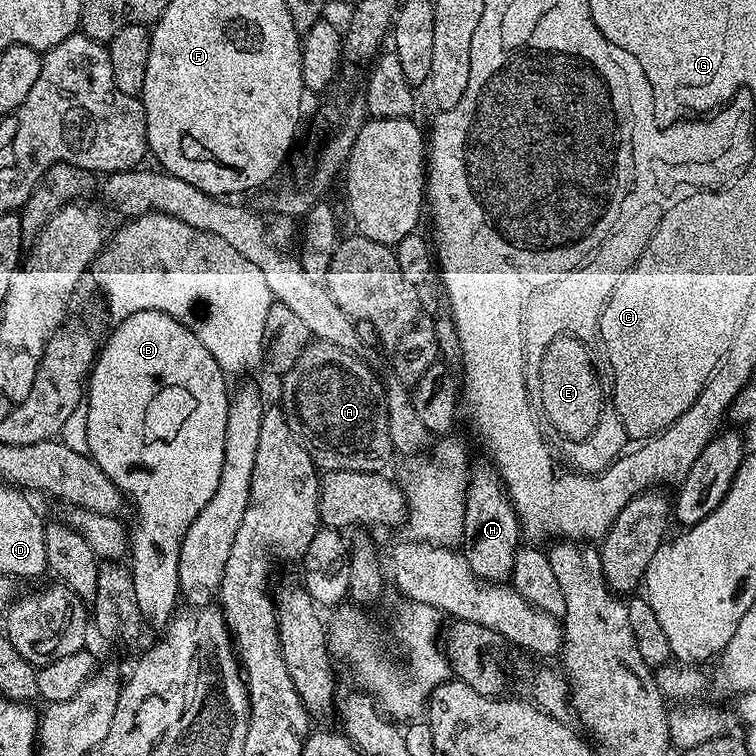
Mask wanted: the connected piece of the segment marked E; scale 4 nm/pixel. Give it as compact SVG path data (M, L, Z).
M562 334L552 342L542 358L539 368L538 402L551 426L574 444L583 443L597 431L602 420L602 381L589 367L588 357L571 335Z

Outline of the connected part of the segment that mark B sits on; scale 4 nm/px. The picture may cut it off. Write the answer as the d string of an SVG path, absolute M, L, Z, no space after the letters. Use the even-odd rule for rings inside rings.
M142 310L138 314L128 316L127 319L117 323L116 329L108 336L108 341L102 344L99 349L95 364L91 368L91 373L87 378L86 387L86 431L90 437L90 450L88 455L100 469L118 485L121 492L129 501L132 500L140 507L137 514L136 525L130 528L130 571L134 582L134 594L138 598L138 610L145 621L148 620L157 630L168 627L172 621L174 613L177 611L176 599L181 599L180 579L178 578L178 562L180 561L180 543L186 534L186 530L202 514L202 510L214 498L214 492L218 490L218 480L222 478L222 462L226 454L226 418L228 417L228 405L230 403L230 391L228 392L229 381L226 373L214 362L214 354L198 342L198 338L186 326L182 326L174 318L162 314L158 310Z

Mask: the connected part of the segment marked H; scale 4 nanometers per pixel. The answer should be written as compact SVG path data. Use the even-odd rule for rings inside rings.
M473 471L468 477L468 497L464 503L464 535L462 554L479 580L511 581L516 551L522 546L519 517L508 496L508 489L500 480L499 472Z

